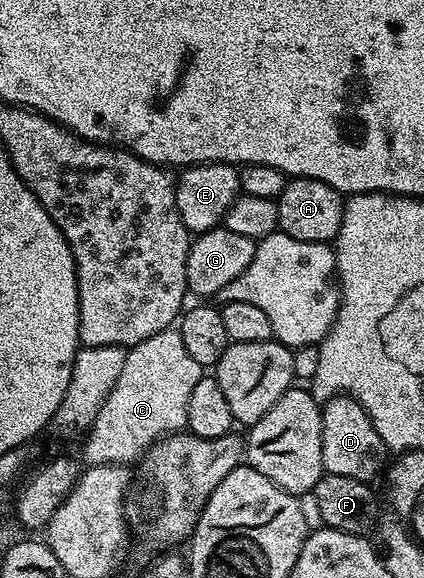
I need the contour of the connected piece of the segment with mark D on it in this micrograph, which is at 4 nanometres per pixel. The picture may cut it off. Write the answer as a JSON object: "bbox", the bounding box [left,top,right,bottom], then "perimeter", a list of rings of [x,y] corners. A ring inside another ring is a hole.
{"bbox":[321,396,387,483],"perimeter":[[[338,396],[330,398],[321,408],[323,420],[323,464],[325,473],[335,476],[351,476],[351,480],[372,483],[377,473],[387,466],[387,451],[375,424],[354,398]]]}

